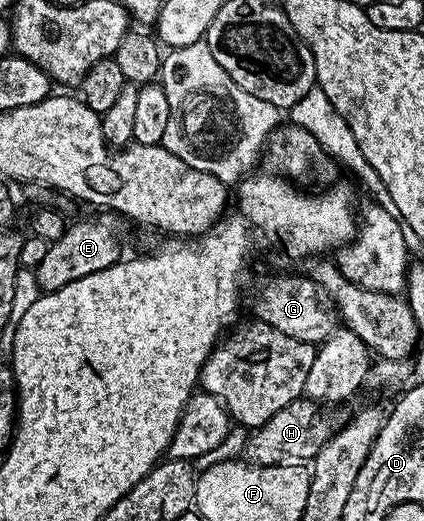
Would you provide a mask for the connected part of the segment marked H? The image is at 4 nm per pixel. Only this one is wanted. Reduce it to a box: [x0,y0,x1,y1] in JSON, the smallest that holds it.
[245,399,336,465]

